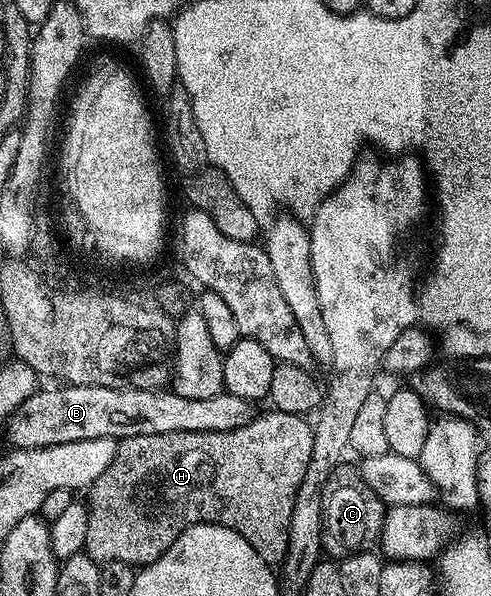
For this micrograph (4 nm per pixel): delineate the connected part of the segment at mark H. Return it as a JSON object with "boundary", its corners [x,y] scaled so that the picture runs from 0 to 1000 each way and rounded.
{"boundary":[[[546,690],[523,695],[507,713],[491,715],[479,721],[458,721],[452,727],[283,728],[248,737],[238,747],[238,760],[226,782],[218,782],[218,789],[210,789],[210,795],[202,795],[202,802],[193,802],[193,809],[183,812],[177,820],[181,874],[177,876],[177,903],[169,921],[173,928],[202,948],[240,940],[273,950],[293,950],[324,938],[344,921],[348,909],[356,909],[356,903],[365,903],[365,896],[373,896],[373,889],[399,879],[452,879],[495,896],[495,903],[503,903],[503,909],[511,909],[519,930],[527,930],[527,936],[536,936],[536,943],[544,943],[550,950],[570,948],[578,941],[580,931],[589,928],[593,859],[601,856],[601,836],[609,829],[617,795],[625,795],[625,779],[633,775],[637,711],[631,706],[621,706],[627,703],[619,696],[603,698],[591,691]]]}

